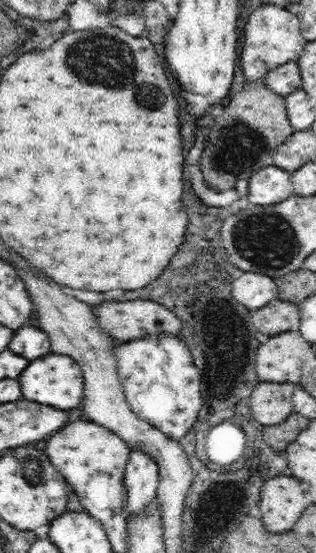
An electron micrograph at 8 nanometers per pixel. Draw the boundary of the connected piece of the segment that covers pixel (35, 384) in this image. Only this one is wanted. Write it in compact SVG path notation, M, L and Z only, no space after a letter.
M46 354L33 360L19 376L22 396L39 404L49 404L61 410L77 407L84 395L84 376L79 364L66 354Z

